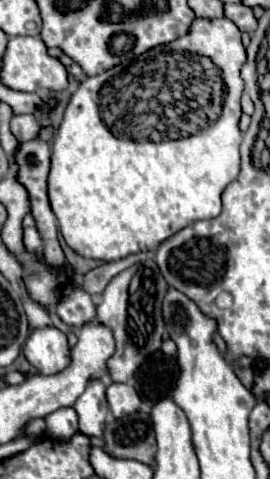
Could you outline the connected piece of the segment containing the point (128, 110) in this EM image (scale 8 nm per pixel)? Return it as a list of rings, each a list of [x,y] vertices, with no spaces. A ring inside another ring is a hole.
[[[195,19],[191,23],[191,29],[187,35],[159,45],[153,51],[147,51],[145,57],[139,57],[139,61],[133,61],[129,65],[117,65],[109,71],[103,71],[101,75],[95,77],[87,77],[79,89],[73,93],[63,121],[53,137],[51,143],[51,164],[49,170],[49,202],[53,213],[57,213],[57,227],[65,239],[65,243],[75,249],[79,255],[89,257],[89,259],[101,259],[101,261],[117,261],[123,259],[131,253],[139,253],[139,251],[155,251],[157,245],[165,239],[169,239],[171,235],[175,235],[177,231],[181,231],[183,227],[201,221],[201,219],[213,219],[221,213],[221,191],[239,175],[239,143],[241,143],[241,131],[239,131],[239,117],[241,117],[241,93],[243,93],[243,79],[239,77],[239,69],[243,67],[243,63],[247,61],[247,53],[245,47],[241,43],[241,31],[235,27],[235,23],[231,23],[229,19]],[[119,117],[151,117],[145,119],[149,121],[147,125],[137,125],[137,131],[131,131],[133,125],[125,125],[121,123]],[[143,133],[157,133],[157,137],[161,137],[159,133],[177,133],[179,137],[167,137],[163,135],[161,139],[153,139],[151,135],[143,135]]]

